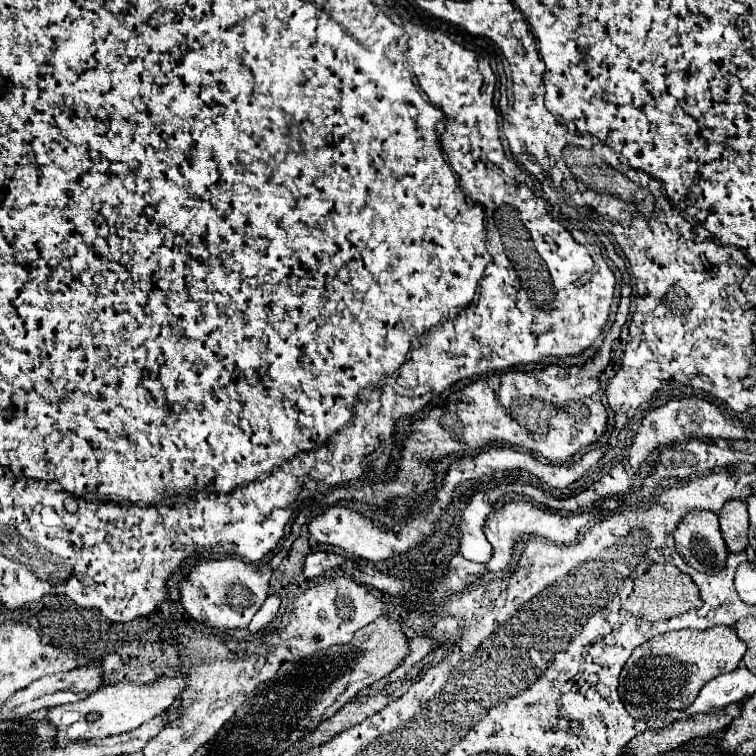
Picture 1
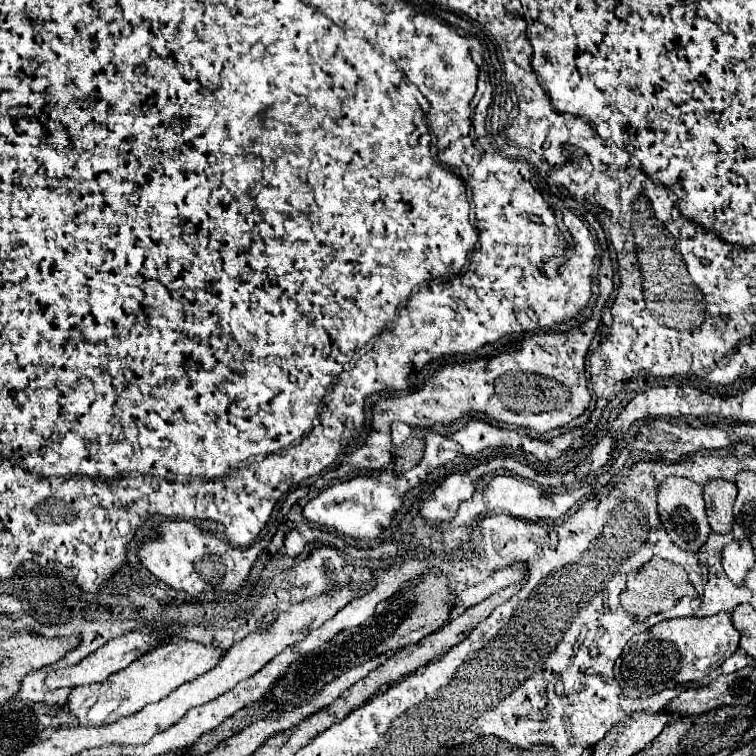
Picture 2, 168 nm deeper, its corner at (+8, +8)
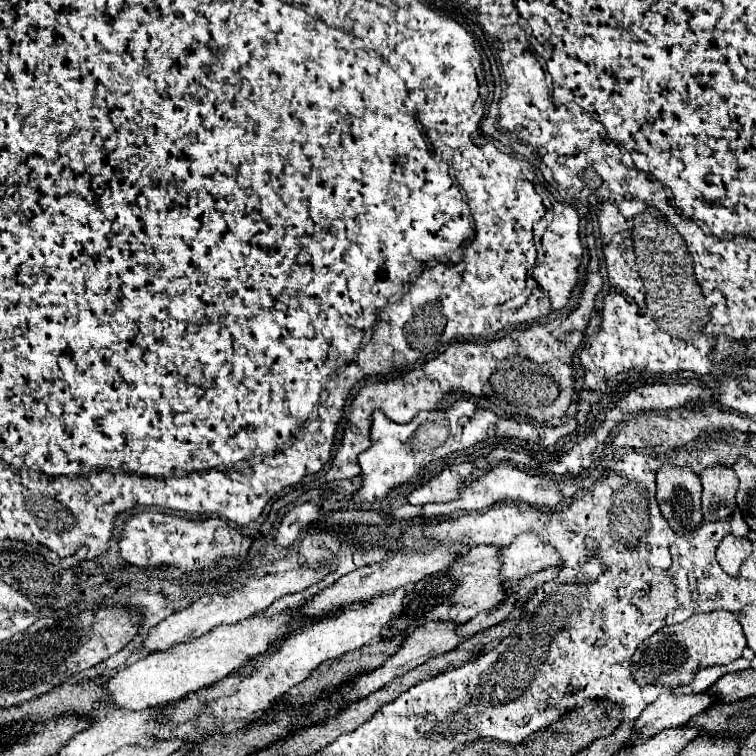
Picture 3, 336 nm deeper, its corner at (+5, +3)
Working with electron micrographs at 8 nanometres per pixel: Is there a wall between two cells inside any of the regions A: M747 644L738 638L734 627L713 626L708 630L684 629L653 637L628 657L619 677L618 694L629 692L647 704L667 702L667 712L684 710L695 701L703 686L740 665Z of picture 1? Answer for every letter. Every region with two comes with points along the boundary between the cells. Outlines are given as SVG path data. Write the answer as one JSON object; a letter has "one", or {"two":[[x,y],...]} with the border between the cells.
{"A":"one"}

